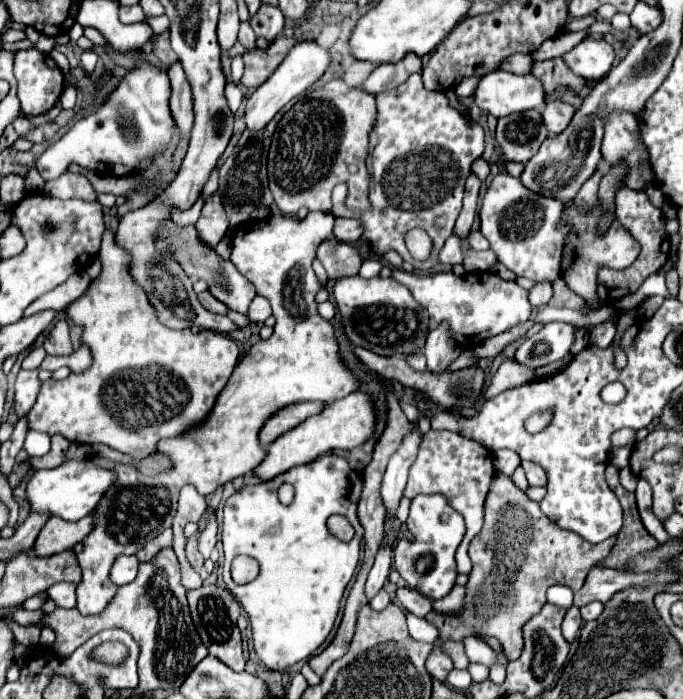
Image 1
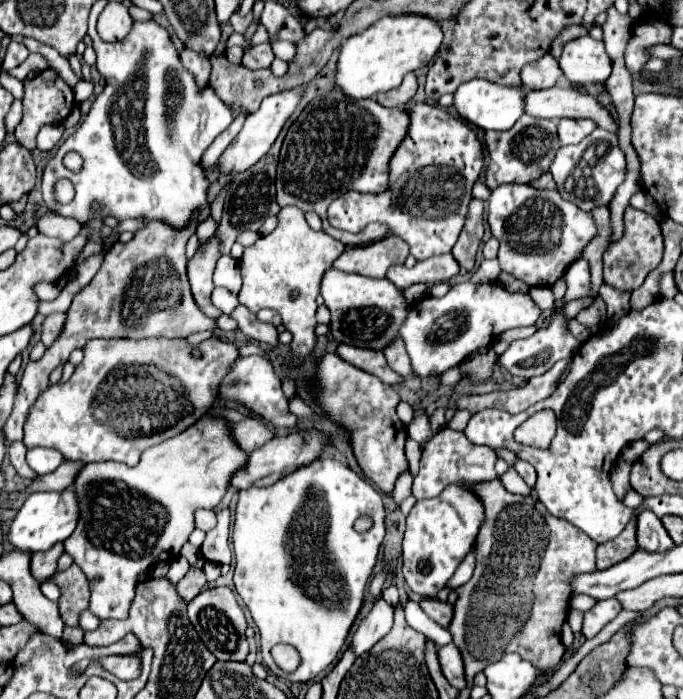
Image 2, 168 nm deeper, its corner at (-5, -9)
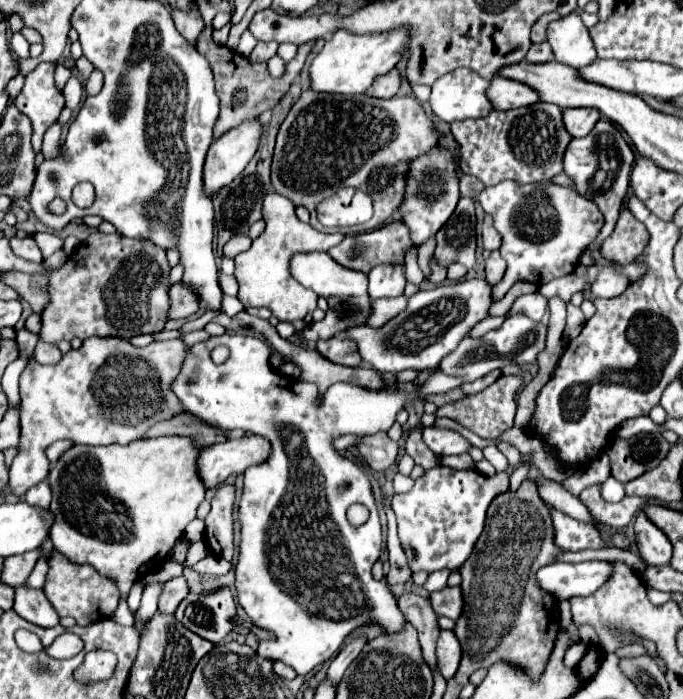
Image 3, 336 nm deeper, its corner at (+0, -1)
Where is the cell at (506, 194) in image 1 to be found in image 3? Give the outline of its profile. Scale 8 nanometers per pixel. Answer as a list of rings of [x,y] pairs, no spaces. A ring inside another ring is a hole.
[[[505,180],[485,188],[477,200],[483,210],[493,216],[495,228],[503,236],[501,256],[507,262],[507,272],[503,280],[493,286],[493,300],[501,300],[519,280],[541,286],[553,278],[571,274],[583,250],[603,228],[603,216],[593,200],[553,182],[521,186],[513,180]]]

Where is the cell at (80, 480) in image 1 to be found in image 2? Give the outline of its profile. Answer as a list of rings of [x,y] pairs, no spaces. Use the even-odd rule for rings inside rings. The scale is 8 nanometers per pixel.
[[[64,488],[62,492],[32,492],[26,498],[24,506],[18,510],[10,526],[8,542],[12,542],[12,546],[18,550],[28,550],[28,552],[48,550],[56,542],[64,542],[74,532],[78,516],[80,516],[80,504],[72,488]]]

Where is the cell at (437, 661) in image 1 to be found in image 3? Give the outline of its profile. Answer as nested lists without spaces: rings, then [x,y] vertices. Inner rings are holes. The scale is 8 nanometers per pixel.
[[[441,630],[437,640],[437,668],[445,676],[445,680],[449,680],[457,672],[459,660],[461,660],[461,646],[457,636],[451,630]]]

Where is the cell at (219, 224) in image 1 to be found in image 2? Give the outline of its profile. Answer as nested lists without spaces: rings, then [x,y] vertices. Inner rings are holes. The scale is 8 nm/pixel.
[[[214,234],[204,244],[198,246],[194,258],[188,262],[188,278],[190,278],[194,300],[200,306],[200,310],[210,318],[222,316],[222,310],[216,308],[210,300],[210,294],[214,290],[212,274],[214,274],[218,258],[222,256],[220,248],[222,248],[222,240],[218,238],[218,234]]]

